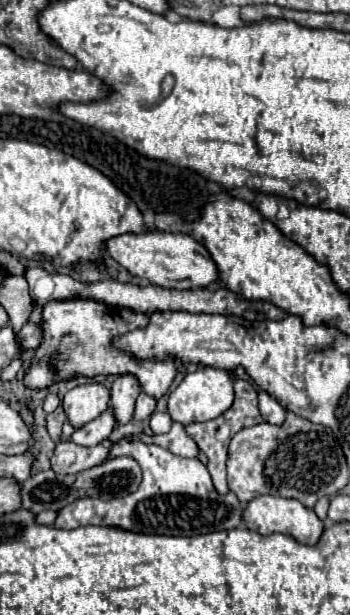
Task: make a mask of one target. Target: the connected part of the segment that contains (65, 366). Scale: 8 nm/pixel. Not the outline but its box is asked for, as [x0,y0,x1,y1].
[26,299,176,399]

